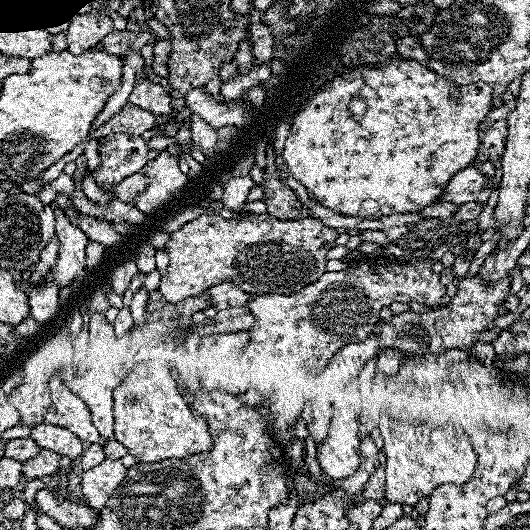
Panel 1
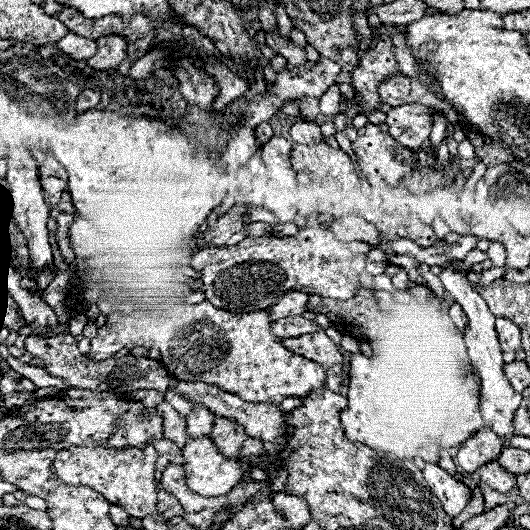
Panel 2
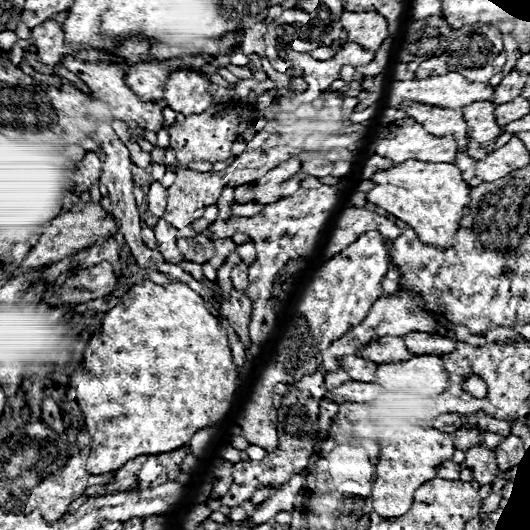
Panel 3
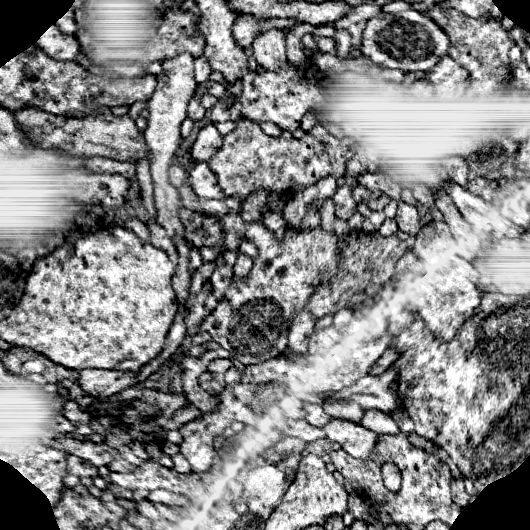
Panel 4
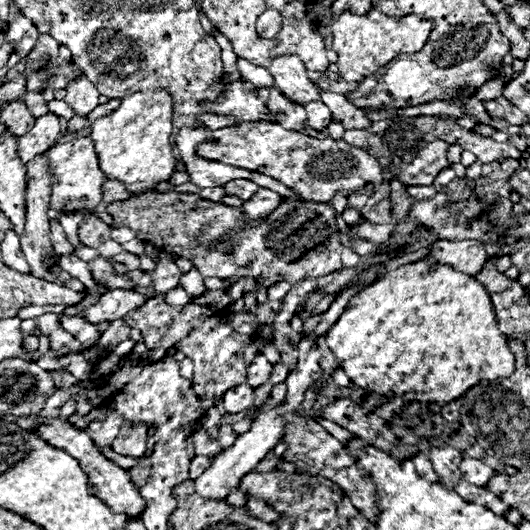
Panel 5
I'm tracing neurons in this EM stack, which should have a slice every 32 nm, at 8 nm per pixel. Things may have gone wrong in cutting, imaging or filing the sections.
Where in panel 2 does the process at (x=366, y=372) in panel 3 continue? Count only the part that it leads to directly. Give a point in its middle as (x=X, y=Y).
(x=199, y=421)

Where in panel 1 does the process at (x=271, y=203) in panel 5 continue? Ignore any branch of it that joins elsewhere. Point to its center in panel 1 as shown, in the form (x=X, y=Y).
(x=223, y=296)

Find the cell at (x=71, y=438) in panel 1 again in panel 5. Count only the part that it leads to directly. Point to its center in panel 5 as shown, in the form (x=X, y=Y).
(x=39, y=137)

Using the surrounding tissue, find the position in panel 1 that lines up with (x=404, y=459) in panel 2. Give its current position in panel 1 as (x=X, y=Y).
(x=147, y=461)

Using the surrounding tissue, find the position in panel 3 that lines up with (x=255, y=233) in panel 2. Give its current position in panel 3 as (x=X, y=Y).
(x=242, y=278)

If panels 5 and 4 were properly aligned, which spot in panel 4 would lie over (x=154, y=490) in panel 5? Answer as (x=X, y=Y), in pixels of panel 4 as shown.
(x=224, y=24)

